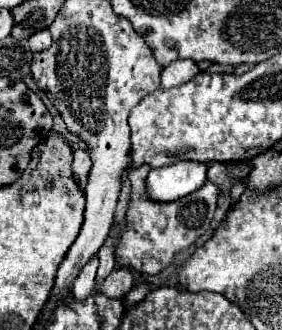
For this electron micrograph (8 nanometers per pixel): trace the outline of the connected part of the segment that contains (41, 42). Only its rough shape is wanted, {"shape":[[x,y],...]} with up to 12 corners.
{"shape":[[48,29],[34,33],[32,51],[44,51],[52,45]]}

